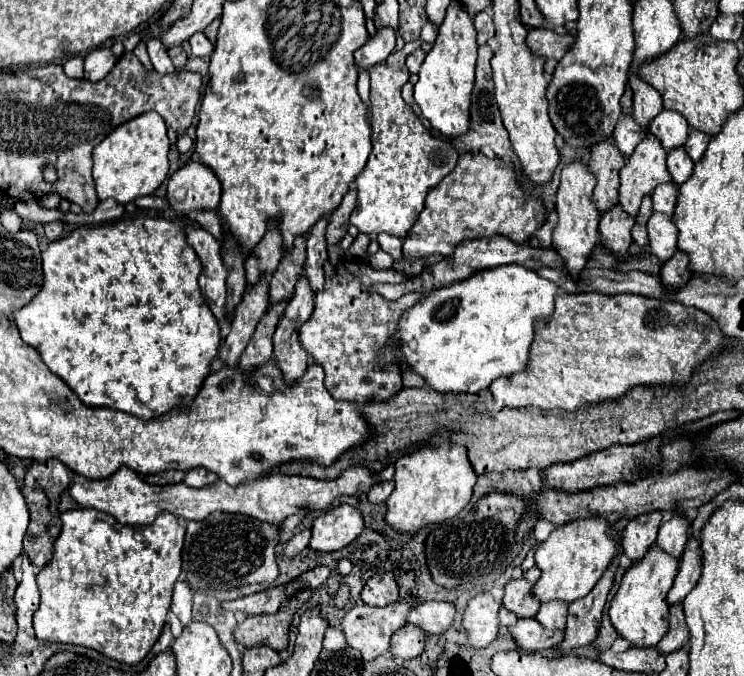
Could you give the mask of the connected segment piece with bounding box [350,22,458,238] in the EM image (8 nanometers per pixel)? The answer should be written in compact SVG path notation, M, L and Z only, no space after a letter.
M426 22L417 42L409 42L398 52L392 52L384 64L376 64L376 68L370 72L372 152L366 168L356 178L358 202L350 214L350 222L364 234L386 232L404 238L424 210L428 190L434 188L446 174L450 174L458 160L456 148L444 138L430 136L412 108L402 100L402 86L410 78L406 57L421 48L423 43L434 42L436 34L436 26Z

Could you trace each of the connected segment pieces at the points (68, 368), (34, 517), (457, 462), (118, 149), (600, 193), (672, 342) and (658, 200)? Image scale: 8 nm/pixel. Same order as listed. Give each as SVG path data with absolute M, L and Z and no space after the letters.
M142 216L130 220L116 220L102 226L80 226L70 236L48 244L48 248L42 252L42 268L44 268L42 290L24 308L14 310L14 322L26 344L34 346L40 352L42 362L56 376L60 376L86 406L96 406L96 408L108 406L120 412L128 412L132 416L140 416L142 420L152 420L156 416L162 416L164 412L170 412L178 404L192 402L204 378L208 376L210 360L214 360L218 354L220 326L198 288L200 260L196 258L196 252L188 246L182 226L164 218L142 218Z
M48 460L48 462L34 462L24 478L22 494L30 506L30 526L24 536L24 552L30 556L30 562L38 568L46 566L52 558L54 552L54 542L60 536L62 522L60 522L60 512L58 512L58 502L62 490L66 490L72 482L74 472L64 466L60 460Z
M444 442L438 448L420 448L396 462L394 492L386 500L386 524L400 534L416 534L430 524L454 518L472 498L476 474L468 462L466 448Z
M140 114L120 124L92 152L98 198L114 198L120 204L128 204L140 196L152 194L168 176L168 150L170 140L160 114Z
M612 138L592 148L588 168L590 172L594 172L596 178L594 204L602 214L618 204L618 186L620 186L618 174L622 166L624 166L624 156L618 152Z
M560 292L560 296L556 296L552 320L536 320L536 326L536 336L528 354L528 368L516 376L496 378L488 388L498 408L538 406L544 410L560 408L574 412L584 404L620 398L634 386L684 384L690 380L692 370L696 370L712 352L720 350L720 346L726 346L726 338L720 332L718 322L706 312L688 308L680 302L646 298L638 294L604 296L598 292Z
M674 182L660 184L652 192L652 210L666 214L666 216L672 216L674 206L676 206L676 196L678 196L678 186Z

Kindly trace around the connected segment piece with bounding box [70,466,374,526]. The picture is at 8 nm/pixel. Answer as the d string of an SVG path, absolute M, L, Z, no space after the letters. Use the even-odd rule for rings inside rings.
M122 466L108 478L102 480L84 480L74 482L70 486L72 498L82 508L94 508L112 514L120 524L128 526L146 526L152 524L160 512L172 512L186 520L204 520L214 510L220 512L240 512L264 522L278 526L284 518L296 514L302 508L320 512L326 510L336 496L342 494L362 494L374 486L374 474L368 468L352 466L346 468L334 480L316 480L310 476L286 476L286 474L270 474L258 480L244 482L240 486L230 486L224 480L216 480L208 488L190 488L186 484L168 484L168 486L152 486L136 476L134 470Z

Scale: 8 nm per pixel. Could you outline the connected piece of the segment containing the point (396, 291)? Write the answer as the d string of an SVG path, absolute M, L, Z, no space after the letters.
M374 284L374 286L370 288L370 292L376 292L376 294L380 294L380 296L386 298L386 300L398 300L398 298L404 296L408 290L406 290L404 284Z

